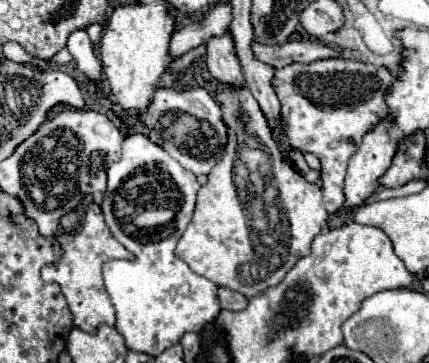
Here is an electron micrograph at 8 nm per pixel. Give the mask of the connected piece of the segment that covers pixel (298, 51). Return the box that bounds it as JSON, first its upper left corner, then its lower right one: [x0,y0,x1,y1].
[253,41,343,67]

